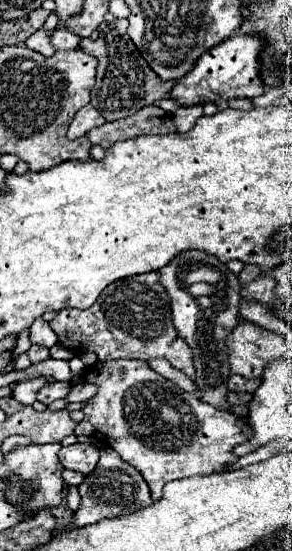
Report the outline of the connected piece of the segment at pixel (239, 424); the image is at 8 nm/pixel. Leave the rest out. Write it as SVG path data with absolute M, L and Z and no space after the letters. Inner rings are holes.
M97 362L85 368L81 378L95 384L97 394L85 402L85 418L77 424L75 434L95 436L117 450L125 462L143 474L153 500L161 498L163 486L171 480L221 472L229 464L235 464L233 446L251 438L253 428L239 416L181 392L177 384L157 374L149 362Z

